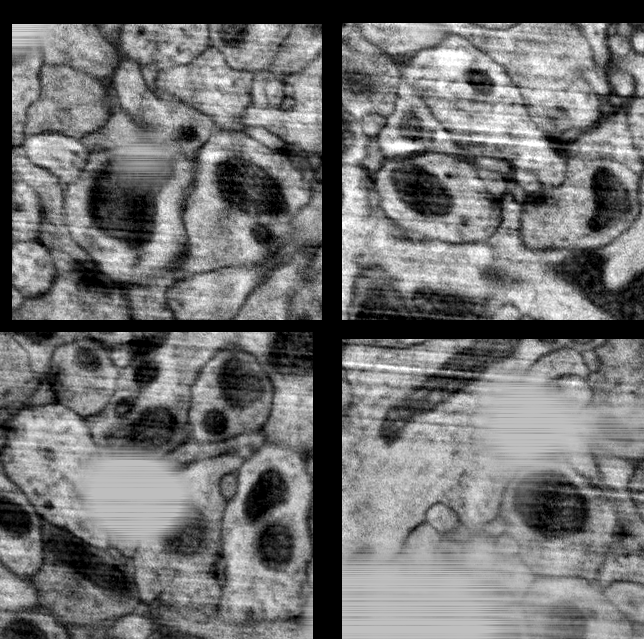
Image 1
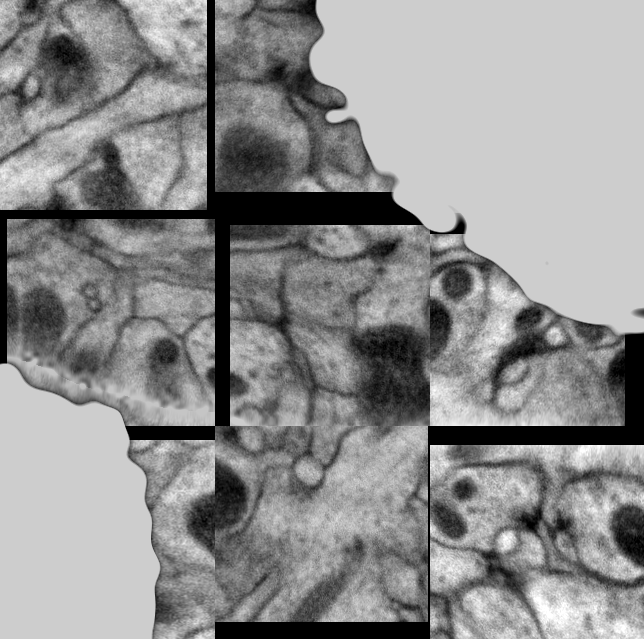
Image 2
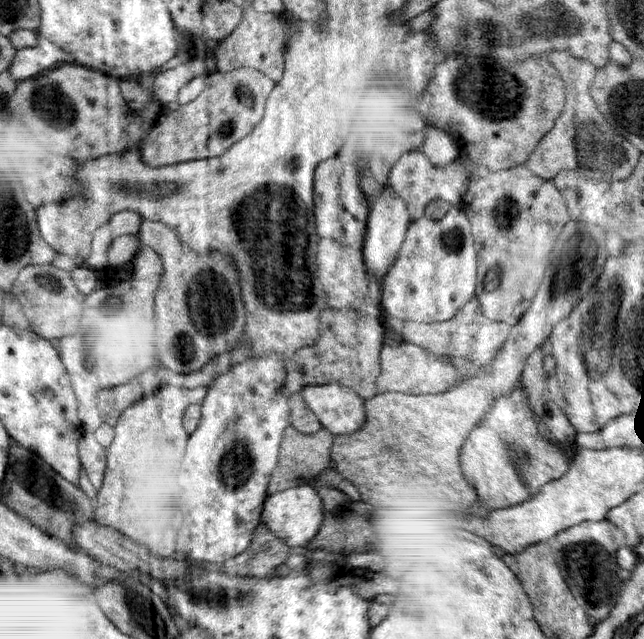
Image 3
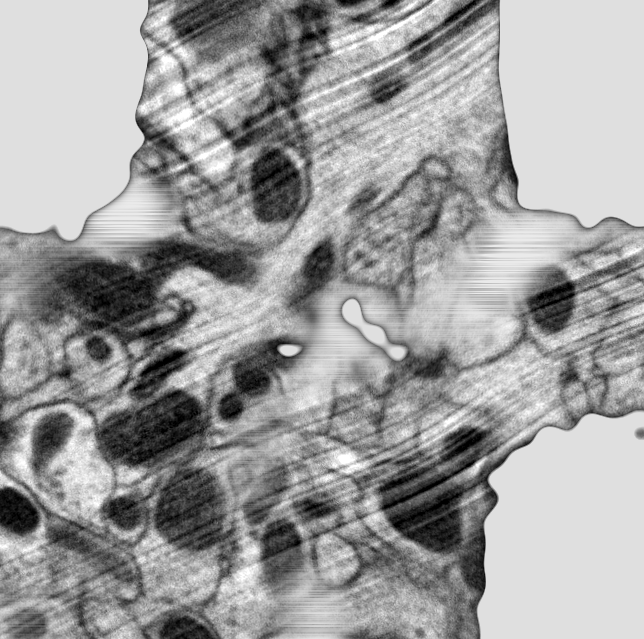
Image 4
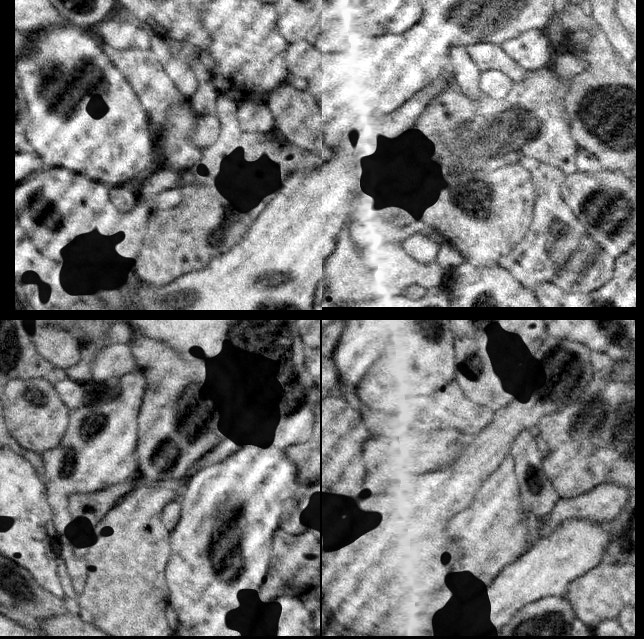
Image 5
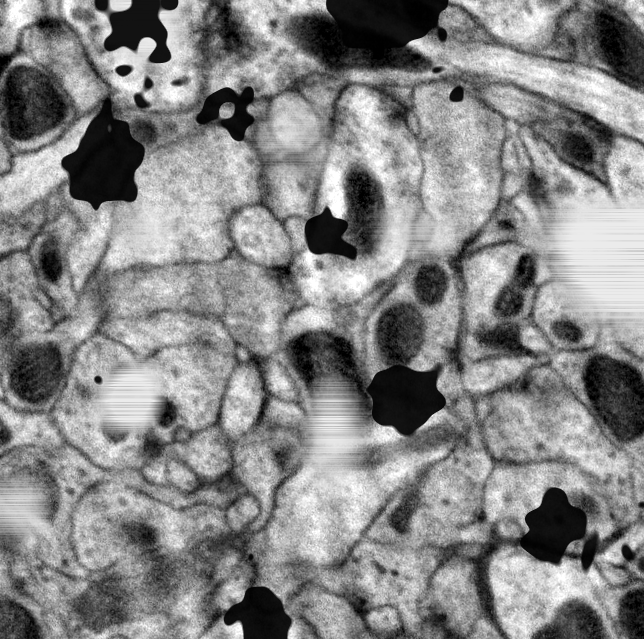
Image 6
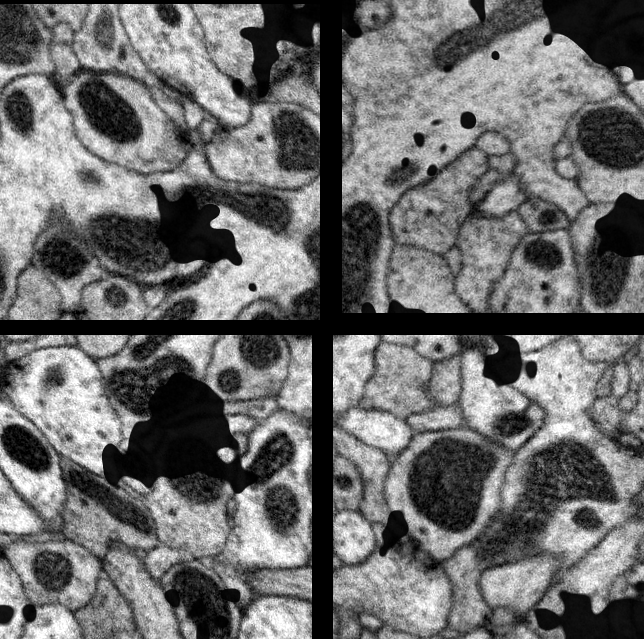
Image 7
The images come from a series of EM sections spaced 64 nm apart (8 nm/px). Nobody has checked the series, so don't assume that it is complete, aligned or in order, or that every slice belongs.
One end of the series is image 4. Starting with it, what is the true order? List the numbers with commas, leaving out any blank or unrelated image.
4, 7, 1, 2, 3, 5, 6

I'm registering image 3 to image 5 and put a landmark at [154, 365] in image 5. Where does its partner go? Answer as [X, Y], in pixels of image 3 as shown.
[166, 248]

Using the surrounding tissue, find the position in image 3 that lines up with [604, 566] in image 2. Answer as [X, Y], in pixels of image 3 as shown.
[92, 81]

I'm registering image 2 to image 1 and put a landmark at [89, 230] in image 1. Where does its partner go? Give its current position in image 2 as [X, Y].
[291, 133]

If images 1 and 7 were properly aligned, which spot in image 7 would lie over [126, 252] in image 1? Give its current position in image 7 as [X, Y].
[445, 532]

